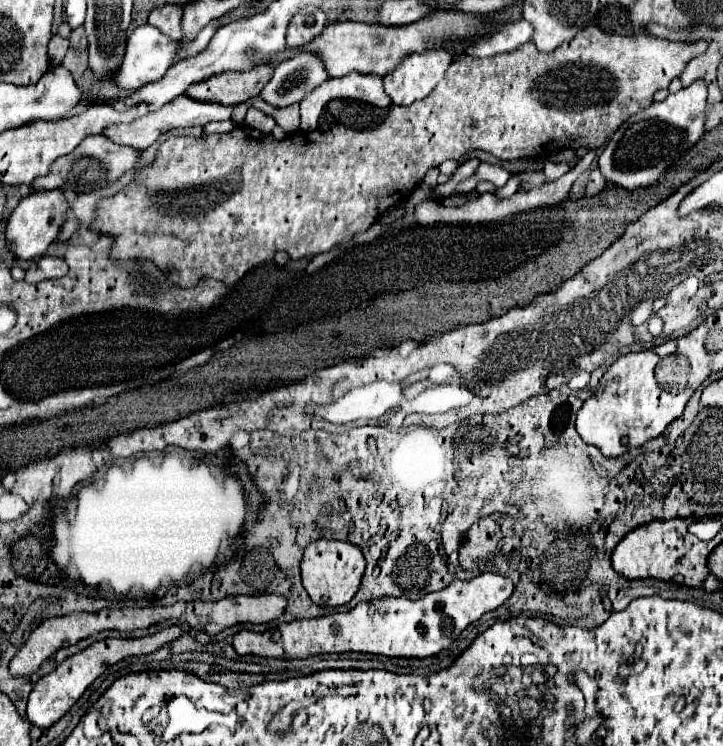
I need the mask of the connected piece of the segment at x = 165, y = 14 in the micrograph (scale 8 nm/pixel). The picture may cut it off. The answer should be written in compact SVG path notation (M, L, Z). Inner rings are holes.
M163 5L163 7L157 7L149 13L149 23L173 41L183 39L181 19L183 19L183 9L177 9L175 5Z

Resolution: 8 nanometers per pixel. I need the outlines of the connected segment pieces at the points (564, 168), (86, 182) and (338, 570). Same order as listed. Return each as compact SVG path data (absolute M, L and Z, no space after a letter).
M547 159L547 161L545 161L545 167L543 167L543 173L545 173L547 181L551 181L551 179L559 179L559 177L565 175L569 169L571 169L569 163L553 163L553 161Z
M103 135L85 137L85 141L81 141L81 145L77 145L77 149L73 153L59 157L53 163L53 169L49 169L49 173L45 177L37 177L37 181L33 181L33 185L29 185L29 189L33 189L33 191L59 189L65 195L87 193L87 191L97 189L97 185L103 187L103 185L115 181L127 169L133 169L137 159L139 159L139 153L127 145L117 145Z
M317 539L313 541L301 559L301 577L303 587L307 589L309 597L317 605L345 605L351 601L351 597L357 593L361 577L365 573L365 557L361 549L353 543L341 543L341 541L329 541L329 539Z

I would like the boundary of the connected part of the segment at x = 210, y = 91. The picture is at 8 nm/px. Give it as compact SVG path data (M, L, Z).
M257 65L247 71L229 71L217 73L217 77L209 77L189 87L187 97L195 101L209 101L219 105L237 105L261 93L265 81L273 75L273 65Z

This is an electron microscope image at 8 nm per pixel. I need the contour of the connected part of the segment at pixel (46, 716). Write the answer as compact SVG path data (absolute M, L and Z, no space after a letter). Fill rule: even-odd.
M177 625L173 627L167 627L163 631L157 631L153 635L147 635L147 637L139 637L139 639L105 639L105 641L97 641L93 645L89 645L87 649L67 657L61 665L55 667L55 671L51 671L49 675L41 677L31 695L29 695L29 703L27 703L27 719L41 727L41 729L47 729L51 727L53 723L57 723L73 705L75 701L85 693L85 689L99 677L105 673L105 669L109 665L115 665L117 661L125 659L125 657L131 657L131 655L147 655L147 653L153 653L157 649L161 649L163 645L175 641L177 637L181 635L181 629Z

